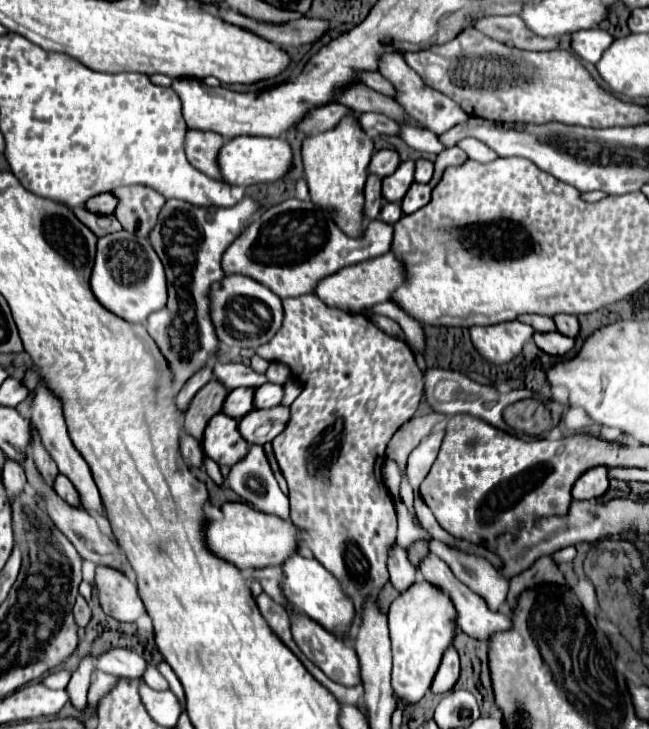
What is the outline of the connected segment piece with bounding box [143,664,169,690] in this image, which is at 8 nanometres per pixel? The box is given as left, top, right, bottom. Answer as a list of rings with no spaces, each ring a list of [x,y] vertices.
[[[149,664],[147,674],[143,676],[143,680],[145,680],[145,682],[147,682],[147,686],[151,686],[153,690],[167,690],[167,688],[169,688],[167,680],[157,672],[157,668],[155,668],[153,664]]]

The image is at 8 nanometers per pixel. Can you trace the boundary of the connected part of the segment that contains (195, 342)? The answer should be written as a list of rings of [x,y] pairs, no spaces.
[[[247,196],[231,208],[201,208],[183,200],[167,200],[157,226],[149,234],[167,272],[169,302],[163,310],[147,318],[147,332],[167,358],[177,388],[181,388],[195,370],[205,366],[219,346],[207,314],[207,290],[213,282],[225,276],[221,270],[221,254],[247,226],[257,208],[259,204]]]

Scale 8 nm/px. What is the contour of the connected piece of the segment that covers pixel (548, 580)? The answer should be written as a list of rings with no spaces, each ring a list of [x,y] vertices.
[[[551,556],[539,558],[529,570],[525,570],[525,572],[517,574],[515,578],[511,578],[511,588],[509,588],[509,594],[507,594],[507,606],[509,606],[509,610],[515,610],[519,594],[523,590],[535,588],[539,584],[557,584],[557,586],[565,584],[563,574],[559,572],[559,568],[557,568],[557,564],[553,562]]]

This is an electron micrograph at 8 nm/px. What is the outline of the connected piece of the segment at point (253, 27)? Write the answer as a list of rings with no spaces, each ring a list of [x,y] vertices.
[[[227,10],[223,20],[247,28],[263,38],[267,38],[273,44],[285,46],[285,48],[299,48],[305,44],[313,44],[317,42],[321,36],[327,34],[329,30],[329,22],[327,20],[313,20],[313,18],[299,18],[287,24],[263,24],[257,20],[249,20],[233,10]]]

